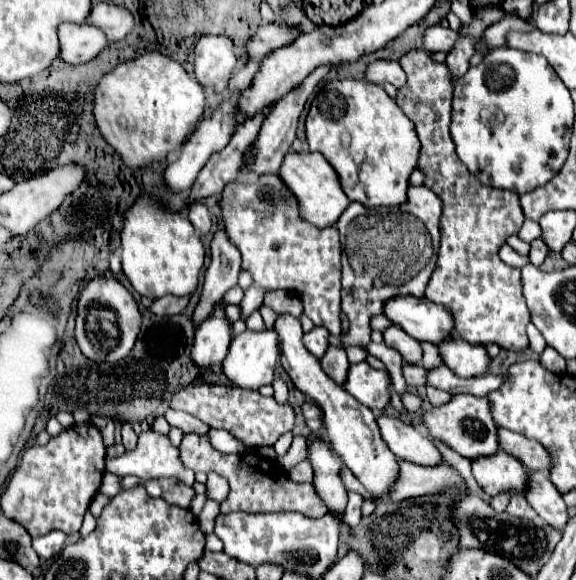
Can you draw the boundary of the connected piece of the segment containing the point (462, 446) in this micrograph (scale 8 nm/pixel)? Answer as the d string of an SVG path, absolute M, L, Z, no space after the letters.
M452 395L452 399L440 407L430 407L420 413L420 425L426 427L428 437L442 441L462 457L474 459L482 455L494 455L498 451L498 425L490 415L490 403L486 397Z

